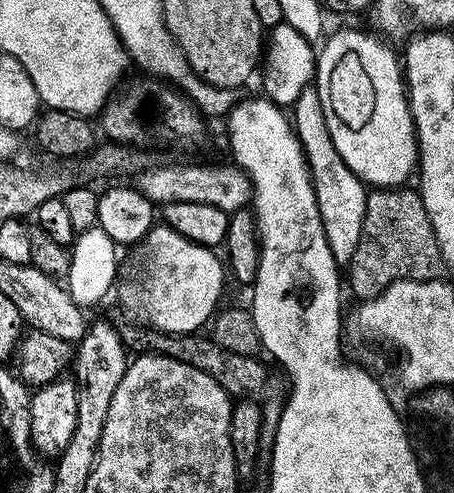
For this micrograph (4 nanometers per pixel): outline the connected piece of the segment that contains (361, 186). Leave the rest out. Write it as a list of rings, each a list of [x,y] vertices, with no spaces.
[[[308,85],[299,93],[291,106],[291,122],[301,142],[305,160],[309,162],[309,176],[315,189],[315,201],[319,205],[319,217],[323,221],[323,233],[327,233],[327,245],[331,245],[331,257],[335,257],[338,268],[348,268],[363,233],[366,184],[358,175],[351,173],[343,157],[339,157],[339,149],[335,149],[335,141],[331,141],[331,133],[327,129],[323,101],[319,101],[316,86]]]

